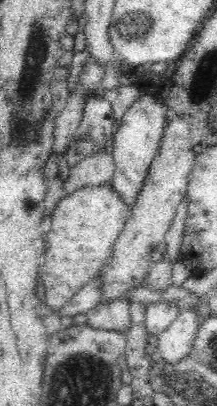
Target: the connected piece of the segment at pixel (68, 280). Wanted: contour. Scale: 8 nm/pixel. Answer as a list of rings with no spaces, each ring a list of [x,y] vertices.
[[[111,183],[83,186],[72,194],[64,194],[55,206],[44,234],[46,246],[41,277],[46,305],[55,311],[62,308],[88,280],[101,272],[130,215],[131,206],[122,201]]]

